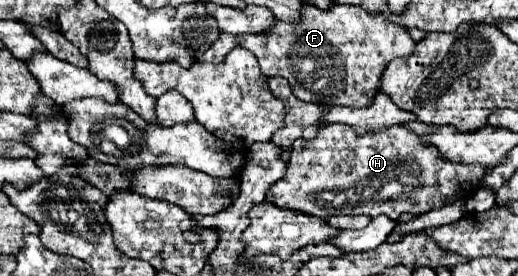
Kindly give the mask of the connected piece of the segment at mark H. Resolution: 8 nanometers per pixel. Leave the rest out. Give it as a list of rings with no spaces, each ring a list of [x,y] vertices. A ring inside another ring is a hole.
[[[342,123],[326,125],[320,129],[318,137],[312,141],[298,139],[292,145],[292,155],[288,161],[286,175],[276,181],[266,191],[266,201],[276,207],[316,215],[316,217],[332,217],[332,215],[388,215],[390,219],[398,219],[398,215],[410,211],[410,215],[424,215],[432,209],[440,209],[458,199],[466,199],[478,187],[478,175],[482,175],[482,165],[462,165],[450,163],[434,151],[434,147],[426,147],[414,131],[406,127],[390,127],[386,131],[368,131],[358,135],[352,127]]]

